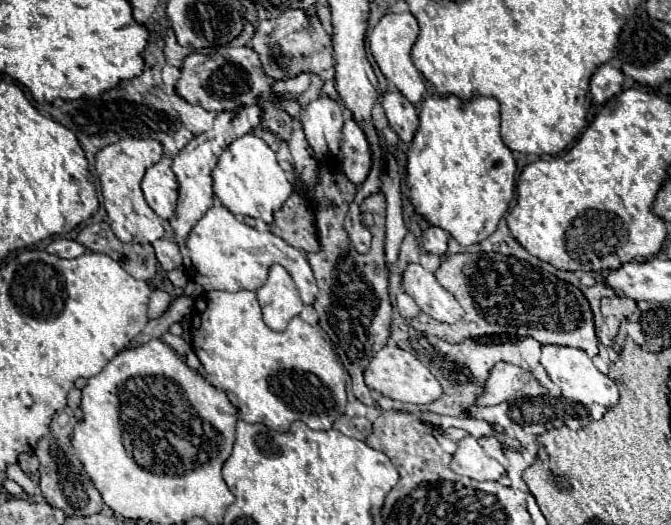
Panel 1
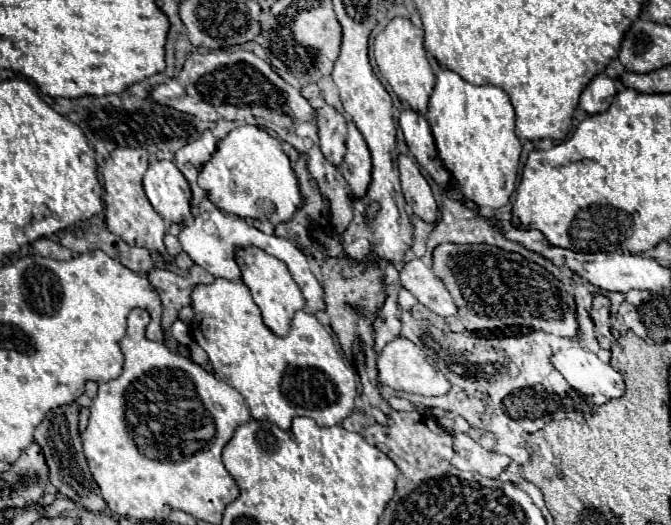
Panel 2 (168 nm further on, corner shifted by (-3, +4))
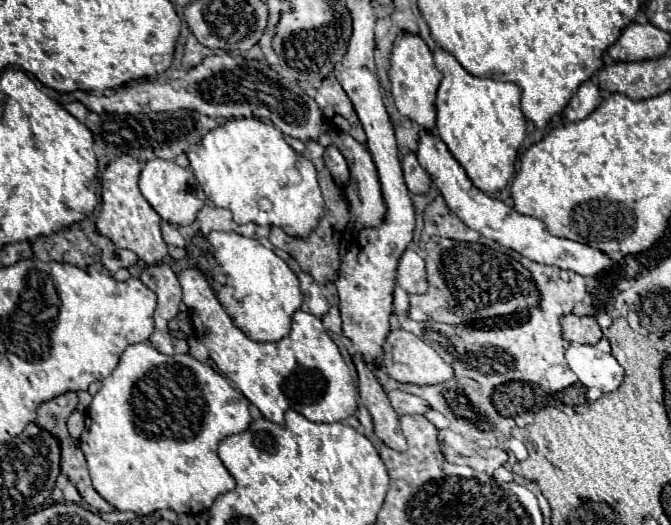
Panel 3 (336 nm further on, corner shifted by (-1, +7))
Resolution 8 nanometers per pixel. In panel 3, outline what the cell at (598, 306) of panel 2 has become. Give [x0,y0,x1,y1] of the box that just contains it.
[560,314,602,344]

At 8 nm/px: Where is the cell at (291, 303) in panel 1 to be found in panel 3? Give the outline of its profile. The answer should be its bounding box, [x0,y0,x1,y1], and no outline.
[204,232,302,342]

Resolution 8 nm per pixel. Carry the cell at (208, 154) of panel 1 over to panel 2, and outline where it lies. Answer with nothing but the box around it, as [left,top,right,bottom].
[174,129,220,209]

